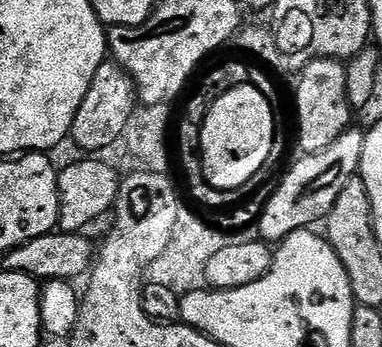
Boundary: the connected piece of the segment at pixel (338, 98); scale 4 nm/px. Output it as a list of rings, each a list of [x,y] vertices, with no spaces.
[[[314,59],[299,70],[300,82],[296,85],[296,121],[300,124],[300,145],[305,154],[317,153],[330,147],[350,128],[354,110],[348,104],[345,66],[342,61]]]

